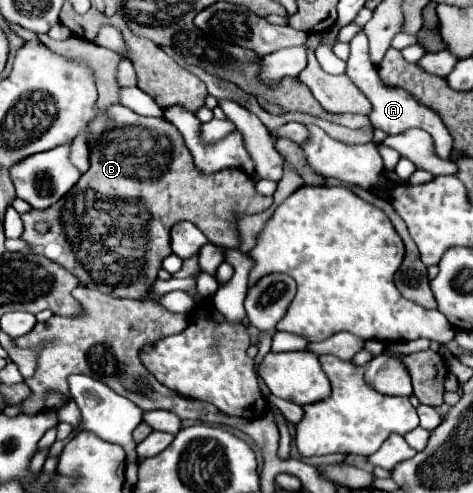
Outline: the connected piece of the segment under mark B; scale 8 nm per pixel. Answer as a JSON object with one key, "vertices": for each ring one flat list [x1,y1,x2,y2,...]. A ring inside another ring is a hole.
{"vertices":[[113,105,105,113,99,111,85,131,89,131,91,169,83,173,77,185,61,199,61,211,53,209,51,205,43,211,31,209,21,217,25,225,21,237,31,245,31,251,51,257,51,261,63,265,67,271,79,277,85,287,99,289,115,297,143,297,157,279,163,259,173,253,169,233,175,223,191,221,203,233,207,233,211,243,225,249,237,249,237,215,261,213,273,203,273,197,257,193,253,179,241,169,223,169,223,173,211,173,211,177,197,173,195,163,187,153,187,145,183,145,183,137,179,137,175,125,163,117,143,117,123,105],[41,219,51,223,47,233,35,231,35,223]]}

